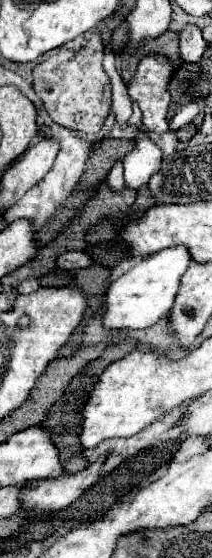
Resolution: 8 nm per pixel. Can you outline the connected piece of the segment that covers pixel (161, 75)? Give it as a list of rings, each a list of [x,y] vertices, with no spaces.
[[[148,55],[142,57],[134,81],[128,85],[128,93],[138,101],[142,109],[142,125],[152,133],[168,131],[166,109],[170,103],[168,83],[174,69],[166,57]]]

